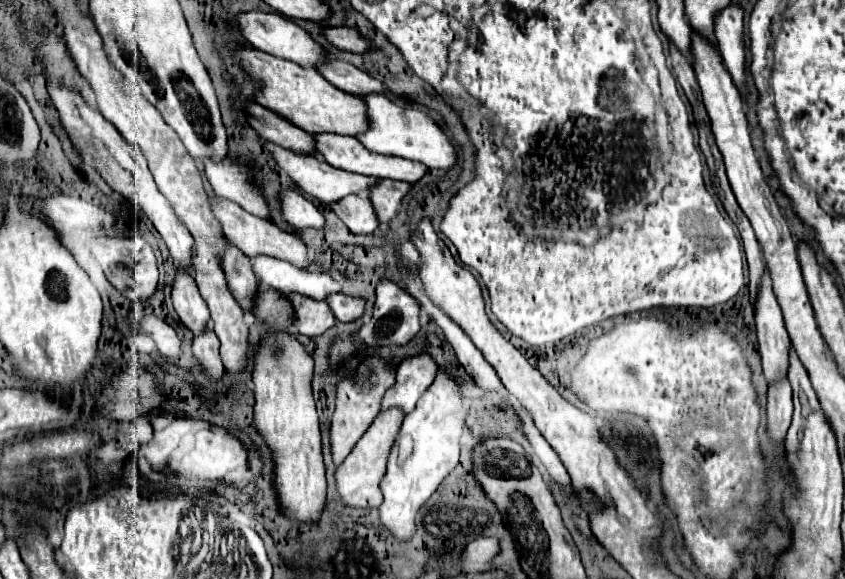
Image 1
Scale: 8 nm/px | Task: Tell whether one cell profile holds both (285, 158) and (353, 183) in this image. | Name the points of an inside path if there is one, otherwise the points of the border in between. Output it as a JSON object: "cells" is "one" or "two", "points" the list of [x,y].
{"cells":"one","points":[[310,174]]}

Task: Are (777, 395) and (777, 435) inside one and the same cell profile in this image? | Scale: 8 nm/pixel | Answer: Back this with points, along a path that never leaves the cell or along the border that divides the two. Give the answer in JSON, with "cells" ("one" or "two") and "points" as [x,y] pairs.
{"cells":"one","points":[[780,408]]}

